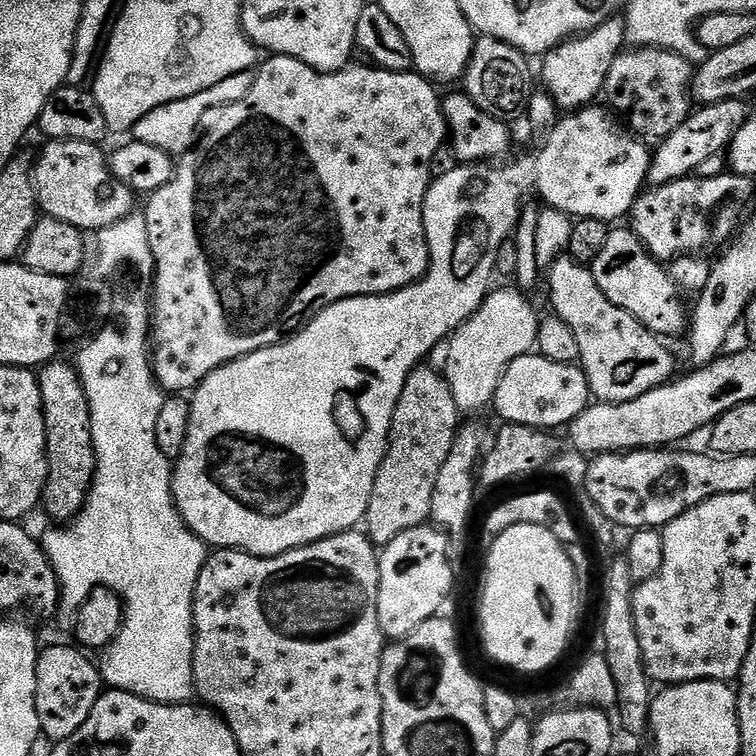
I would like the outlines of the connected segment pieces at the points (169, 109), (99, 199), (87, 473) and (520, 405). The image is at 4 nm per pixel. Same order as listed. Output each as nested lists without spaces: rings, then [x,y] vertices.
[[[243,72],[225,78],[223,82],[218,82],[218,86],[210,86],[210,90],[202,90],[202,94],[194,94],[178,102],[166,102],[160,110],[150,110],[150,114],[146,114],[142,122],[132,127],[131,139],[146,142],[146,146],[158,146],[158,150],[166,150],[173,158],[179,158],[192,149],[198,136],[202,114],[206,114],[206,110],[214,110],[218,106],[238,102],[238,98],[246,98],[250,86],[254,86],[254,75],[252,72]]]
[[[48,140],[34,160],[36,202],[39,211],[81,230],[99,230],[133,215],[137,197],[112,173],[103,147],[77,140]]]
[[[59,358],[43,365],[38,375],[42,390],[48,455],[48,481],[44,487],[42,508],[56,519],[53,521],[68,522],[84,509],[96,473],[96,451],[92,445],[88,395],[80,381],[79,372],[71,363],[63,364]]]
[[[529,354],[514,358],[498,382],[491,407],[501,416],[504,424],[530,426],[541,430],[563,429],[571,424],[578,414],[588,409],[593,399],[588,389],[588,379],[579,363],[563,364],[550,362],[550,358],[539,354]]]

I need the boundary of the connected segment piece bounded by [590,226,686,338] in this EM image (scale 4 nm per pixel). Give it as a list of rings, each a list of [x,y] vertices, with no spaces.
[[[616,226],[609,231],[606,246],[602,246],[602,254],[598,254],[598,258],[590,265],[602,294],[606,294],[606,298],[610,298],[614,306],[629,312],[638,323],[647,326],[657,336],[669,338],[668,336],[681,335],[680,337],[683,337],[686,332],[686,308],[684,312],[684,304],[680,301],[682,299],[680,289],[670,278],[667,267],[649,254],[648,249],[636,237],[635,232],[627,227],[624,227],[625,229],[620,227],[624,226]]]

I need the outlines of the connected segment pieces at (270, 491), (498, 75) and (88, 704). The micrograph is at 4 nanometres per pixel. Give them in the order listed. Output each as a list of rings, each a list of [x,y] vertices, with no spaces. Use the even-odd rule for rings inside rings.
[[[589,106],[579,110],[569,111],[567,114],[561,115],[557,124],[554,126],[551,133],[544,137],[540,149],[537,150],[533,156],[524,156],[521,160],[516,160],[513,164],[508,164],[505,168],[496,168],[495,163],[481,162],[479,164],[460,164],[454,170],[450,170],[450,174],[445,176],[437,176],[433,179],[432,183],[428,185],[428,193],[424,199],[424,225],[426,226],[426,238],[428,239],[428,271],[424,273],[423,280],[406,286],[405,288],[399,288],[396,292],[387,292],[384,296],[359,296],[358,298],[350,298],[349,300],[343,300],[337,304],[331,304],[329,308],[324,308],[320,313],[312,319],[308,324],[305,324],[299,332],[283,339],[279,344],[276,344],[273,348],[263,348],[258,350],[254,354],[244,356],[241,360],[235,360],[230,362],[226,366],[222,366],[218,370],[214,370],[204,379],[201,384],[191,393],[190,403],[192,406],[192,413],[190,414],[190,430],[186,434],[186,442],[184,443],[184,449],[180,455],[179,460],[175,461],[174,471],[172,473],[172,498],[176,505],[176,509],[180,511],[180,516],[184,519],[184,523],[187,524],[188,529],[193,532],[199,540],[203,540],[205,545],[211,546],[213,549],[219,550],[222,548],[236,548],[240,552],[248,552],[252,556],[281,556],[286,554],[290,550],[298,550],[302,546],[310,546],[314,542],[319,540],[325,540],[331,536],[336,536],[339,532],[351,532],[363,521],[366,510],[370,506],[370,494],[374,490],[374,482],[378,478],[378,470],[382,466],[384,461],[384,455],[388,449],[388,435],[390,434],[390,426],[392,425],[392,419],[394,418],[394,410],[398,406],[398,398],[402,394],[402,390],[406,386],[406,378],[412,373],[415,368],[421,367],[425,363],[424,360],[436,347],[439,349],[441,345],[447,341],[448,337],[456,331],[457,328],[461,328],[472,315],[482,306],[482,302],[489,299],[490,293],[488,293],[488,287],[492,284],[492,276],[497,275],[496,271],[496,259],[498,258],[498,250],[503,244],[509,243],[510,237],[516,229],[516,224],[519,222],[519,216],[522,205],[525,203],[526,198],[532,191],[536,191],[545,201],[543,202],[547,207],[557,208],[562,210],[570,217],[579,218],[585,220],[586,218],[594,218],[595,220],[606,220],[609,222],[620,222],[620,220],[629,215],[634,206],[634,202],[638,199],[642,189],[645,187],[648,178],[648,167],[652,161],[650,155],[649,145],[645,144],[643,140],[636,139],[627,127],[611,111],[605,110],[603,107],[596,108],[597,106]]]
[[[480,36],[475,41],[467,72],[462,77],[463,91],[467,92],[468,96],[478,107],[486,110],[486,114],[497,116],[499,120],[505,122],[512,122],[516,115],[519,114],[520,116],[525,111],[525,108],[528,107],[528,97],[534,91],[534,85],[532,85],[534,72],[528,69],[528,64],[530,64],[529,57],[525,56],[523,52],[519,52],[514,46],[489,36]]]
[[[56,644],[53,648],[45,647],[36,663],[38,722],[40,723],[41,733],[45,737],[49,736],[49,741],[52,742],[70,738],[70,734],[74,734],[78,730],[78,726],[82,726],[82,722],[86,722],[86,718],[90,718],[90,710],[94,710],[98,698],[102,695],[102,677],[99,667],[95,663],[91,664],[84,657],[87,655],[79,647],[71,647],[67,648],[64,644]]]

